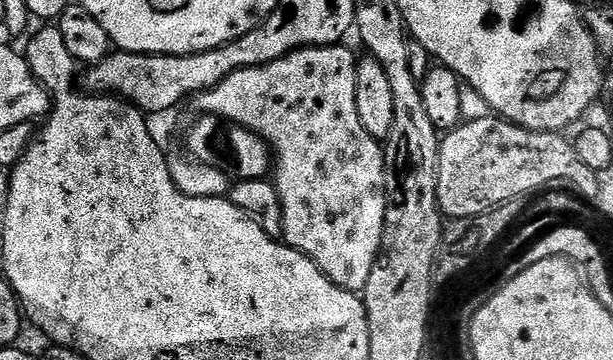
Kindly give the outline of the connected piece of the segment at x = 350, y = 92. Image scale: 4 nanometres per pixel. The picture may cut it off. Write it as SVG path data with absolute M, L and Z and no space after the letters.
M346 45L333 47L308 47L301 51L293 51L291 55L280 57L268 65L240 69L232 73L232 77L224 77L220 85L208 89L204 93L193 96L192 104L202 115L215 115L218 119L226 120L227 124L237 125L256 133L272 152L272 182L280 197L282 206L282 239L289 246L311 259L328 281L332 281L340 289L355 293L365 292L368 277L372 277L372 265L376 265L378 254L382 248L382 238L386 228L386 156L384 147L379 140L374 139L364 125L360 125L360 117L356 113L356 55L346 48Z

